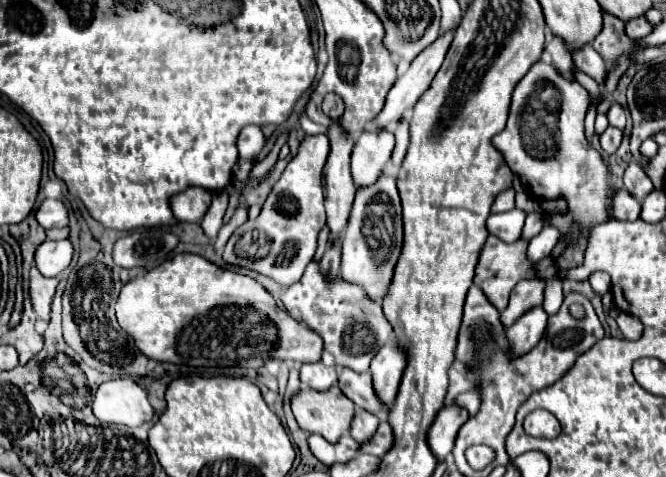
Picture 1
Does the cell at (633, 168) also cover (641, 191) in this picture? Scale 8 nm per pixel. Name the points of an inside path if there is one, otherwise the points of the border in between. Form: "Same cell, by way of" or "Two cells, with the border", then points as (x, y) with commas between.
Same cell, by way of (637, 180)

